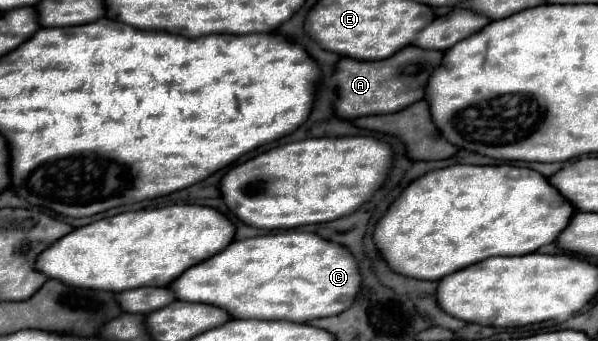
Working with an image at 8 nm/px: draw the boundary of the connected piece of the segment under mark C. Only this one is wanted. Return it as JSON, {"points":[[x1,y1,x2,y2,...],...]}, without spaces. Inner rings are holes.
{"points":[[297,229,233,241,231,247,207,259,205,263,191,267,191,271,185,271,171,285,177,299,217,305,235,315,235,319,255,317,255,319,287,319,299,323,343,313,353,305,353,301,361,293,361,287,363,287,363,277,359,261,347,247,335,241,327,241,317,233,307,233]]}

